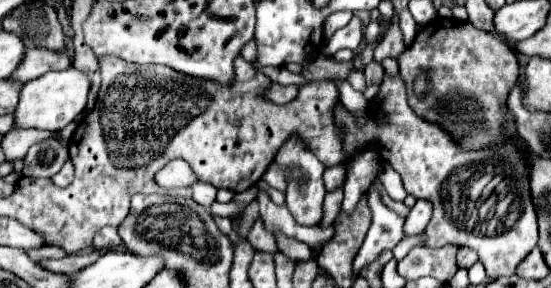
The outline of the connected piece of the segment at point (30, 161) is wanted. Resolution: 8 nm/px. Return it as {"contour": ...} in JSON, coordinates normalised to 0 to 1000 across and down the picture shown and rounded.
{"contour":[[[76,486],[62,507],[54,507],[47,549],[44,549],[44,611],[62,618],[94,618],[123,549],[123,521],[116,521],[102,486]]]}

